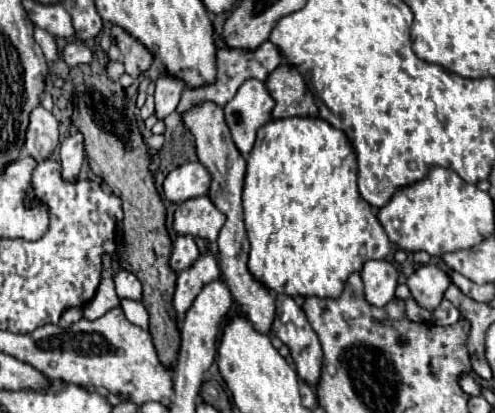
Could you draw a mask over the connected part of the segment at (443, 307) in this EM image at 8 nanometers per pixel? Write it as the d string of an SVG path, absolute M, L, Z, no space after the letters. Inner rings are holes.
M445 298L439 305L439 308L433 310L433 322L439 324L439 326L449 326L449 324L455 324L461 317L461 314L455 306L453 306Z

